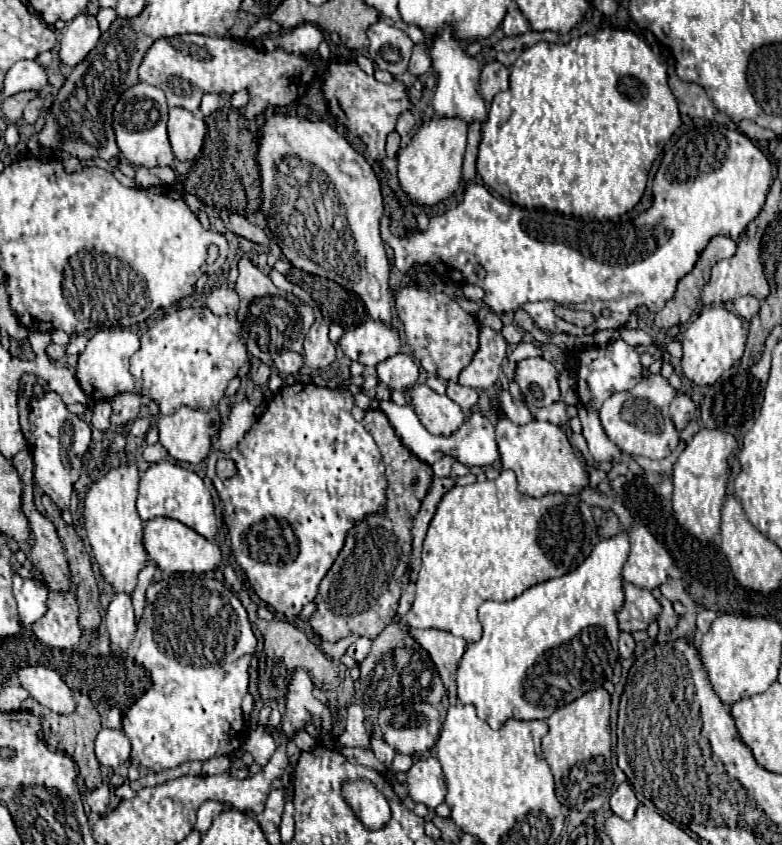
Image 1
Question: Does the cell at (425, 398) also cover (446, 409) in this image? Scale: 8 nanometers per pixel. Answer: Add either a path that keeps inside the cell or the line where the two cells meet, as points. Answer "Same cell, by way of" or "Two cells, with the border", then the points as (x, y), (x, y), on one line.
Same cell, by way of (443, 406)

